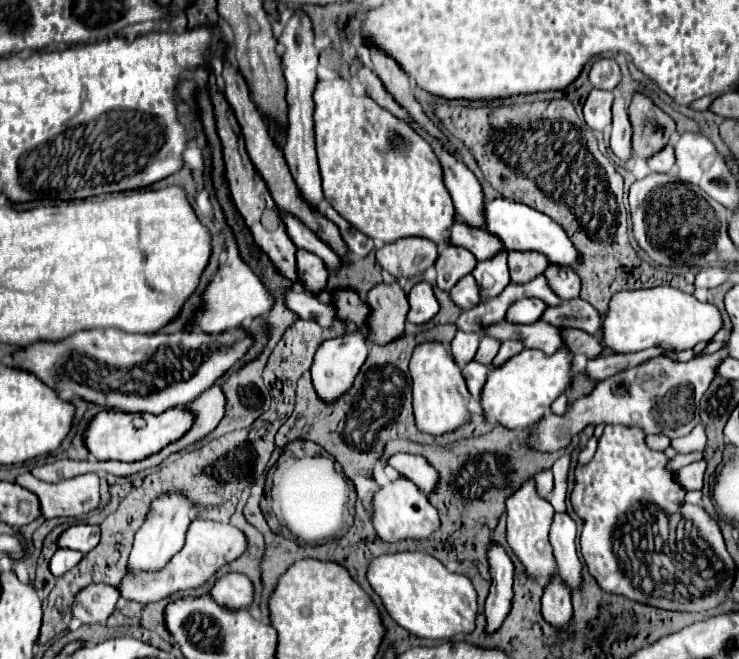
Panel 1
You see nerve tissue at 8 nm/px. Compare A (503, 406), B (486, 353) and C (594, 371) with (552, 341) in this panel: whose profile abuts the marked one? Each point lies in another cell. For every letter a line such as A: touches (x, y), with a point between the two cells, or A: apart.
A: touches (543, 351)
B: touches (492, 337)
C: apart

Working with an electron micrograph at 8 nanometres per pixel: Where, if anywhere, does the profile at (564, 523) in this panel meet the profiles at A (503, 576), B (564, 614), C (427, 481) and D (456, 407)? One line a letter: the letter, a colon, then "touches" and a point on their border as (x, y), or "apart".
A: apart
B: touches (563, 581)
C: apart
D: apart

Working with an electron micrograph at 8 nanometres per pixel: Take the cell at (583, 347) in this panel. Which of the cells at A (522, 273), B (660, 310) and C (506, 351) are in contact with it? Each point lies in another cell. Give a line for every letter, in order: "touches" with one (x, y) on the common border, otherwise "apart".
A: apart
B: touches (600, 341)
C: apart

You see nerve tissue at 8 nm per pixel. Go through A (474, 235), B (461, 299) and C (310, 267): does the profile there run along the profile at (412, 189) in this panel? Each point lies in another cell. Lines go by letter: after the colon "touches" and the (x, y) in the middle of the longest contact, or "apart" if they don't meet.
A: touches (449, 230)
B: apart
C: apart

